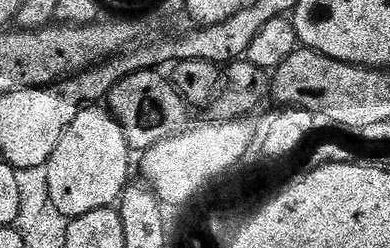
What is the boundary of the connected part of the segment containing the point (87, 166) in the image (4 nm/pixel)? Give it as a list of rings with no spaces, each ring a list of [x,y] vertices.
[[[97,104],[78,112],[48,161],[46,175],[53,208],[71,220],[94,212],[94,208],[116,206],[130,182],[128,154],[128,141],[111,110]]]

